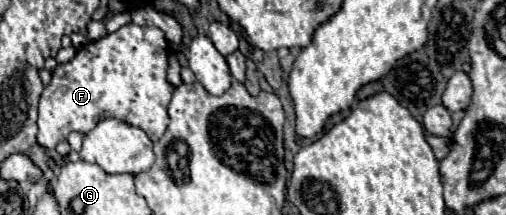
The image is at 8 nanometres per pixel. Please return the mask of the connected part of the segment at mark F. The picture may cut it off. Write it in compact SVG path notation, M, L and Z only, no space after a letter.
M126 24L118 32L108 34L100 40L88 42L86 46L78 48L76 56L66 62L58 64L52 72L50 86L44 88L38 104L38 144L44 148L54 148L60 140L64 140L72 130L76 132L90 132L98 120L114 116L132 126L142 128L152 142L160 140L164 130L170 124L168 104L174 94L174 86L168 82L168 58L170 48L164 32L156 26L134 26Z

